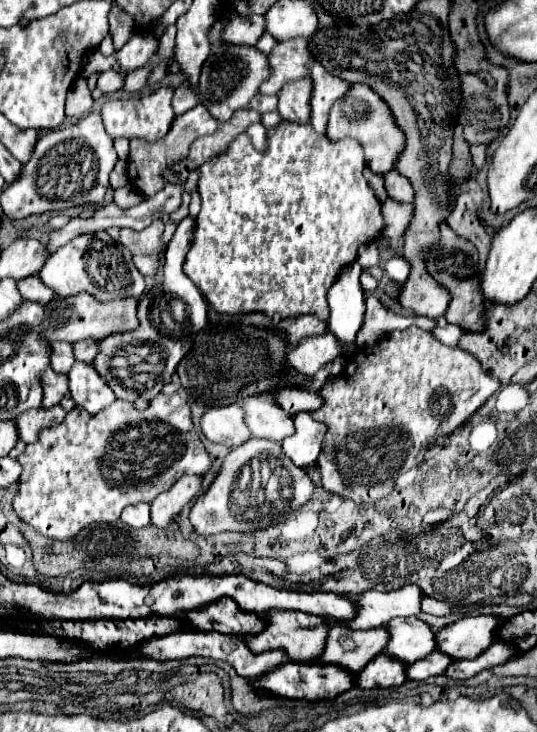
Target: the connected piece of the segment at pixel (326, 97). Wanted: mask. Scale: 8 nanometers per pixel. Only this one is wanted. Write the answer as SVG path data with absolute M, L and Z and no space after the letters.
M313 62L311 66L311 78L313 78L313 100L311 100L311 126L317 134L325 136L327 132L327 118L331 112L333 102L347 96L349 84L335 74L327 72L319 62Z

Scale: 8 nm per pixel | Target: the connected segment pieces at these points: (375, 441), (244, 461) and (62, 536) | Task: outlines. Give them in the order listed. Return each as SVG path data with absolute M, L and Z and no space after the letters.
M419 328L395 330L379 346L365 354L367 358L355 358L353 372L341 372L333 386L323 386L323 406L313 412L313 418L327 424L329 432L323 440L323 454L317 460L323 488L341 498L353 500L355 504L369 504L387 498L399 472L419 466L425 460L425 452L435 438L451 436L461 428L485 402L499 390L499 380L491 376L479 360L465 352L453 350L441 344L433 334Z
M263 438L233 448L225 458L221 472L191 508L189 520L199 534L267 530L297 512L313 496L313 482L303 468L297 468L281 450L281 444Z
M157 394L145 410L137 410L133 402L115 400L95 416L75 406L67 412L59 426L45 428L35 444L29 444L21 454L21 482L13 498L17 516L33 526L39 534L53 540L71 540L83 528L95 522L117 522L127 504L153 502L163 490L169 490L185 474L203 476L213 466L213 458L201 444L189 404L179 394Z

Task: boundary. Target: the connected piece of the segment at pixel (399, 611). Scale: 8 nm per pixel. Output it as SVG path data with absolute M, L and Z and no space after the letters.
M403 586L389 592L363 592L357 596L357 616L345 622L349 628L379 628L391 618L417 616L423 592L419 586Z

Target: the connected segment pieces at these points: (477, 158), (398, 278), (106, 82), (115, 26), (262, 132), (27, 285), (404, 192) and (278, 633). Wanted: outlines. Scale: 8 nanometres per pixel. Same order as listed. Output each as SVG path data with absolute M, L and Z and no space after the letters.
M473 144L471 146L471 156L473 156L473 164L475 164L477 170L487 166L487 154L485 152L487 152L487 148L481 146L481 144Z
M391 258L385 262L385 272L391 280L395 280L397 284L403 284L407 282L409 278L409 272L411 272L411 266L405 258Z
M107 70L99 76L99 82L97 82L97 88L103 92L103 94L111 94L111 92L117 92L117 90L123 90L125 86L125 76L115 72L115 70Z
M113 4L111 16L109 16L109 34L111 34L117 50L135 34L133 32L133 18L129 14L125 14L123 10L119 10L117 4Z
M253 124L247 134L251 134L251 142L255 146L255 150L265 150L267 148L267 130L263 128L263 124Z
M37 274L19 280L17 288L19 288L19 292L21 292L21 296L25 300L39 302L41 306L47 306L47 302L51 302L51 298L55 298L55 290L45 286Z
M391 170L383 178L385 178L385 190L387 190L389 198L395 198L399 202L413 202L415 200L411 182L405 176L401 176L397 170Z
M275 610L267 618L269 626L257 634L257 636L247 636L245 642L249 644L251 650L263 652L263 650L285 650L289 660L293 662L315 662L321 658L325 644L327 644L327 628L329 622L319 616L309 616L303 612L281 612Z

